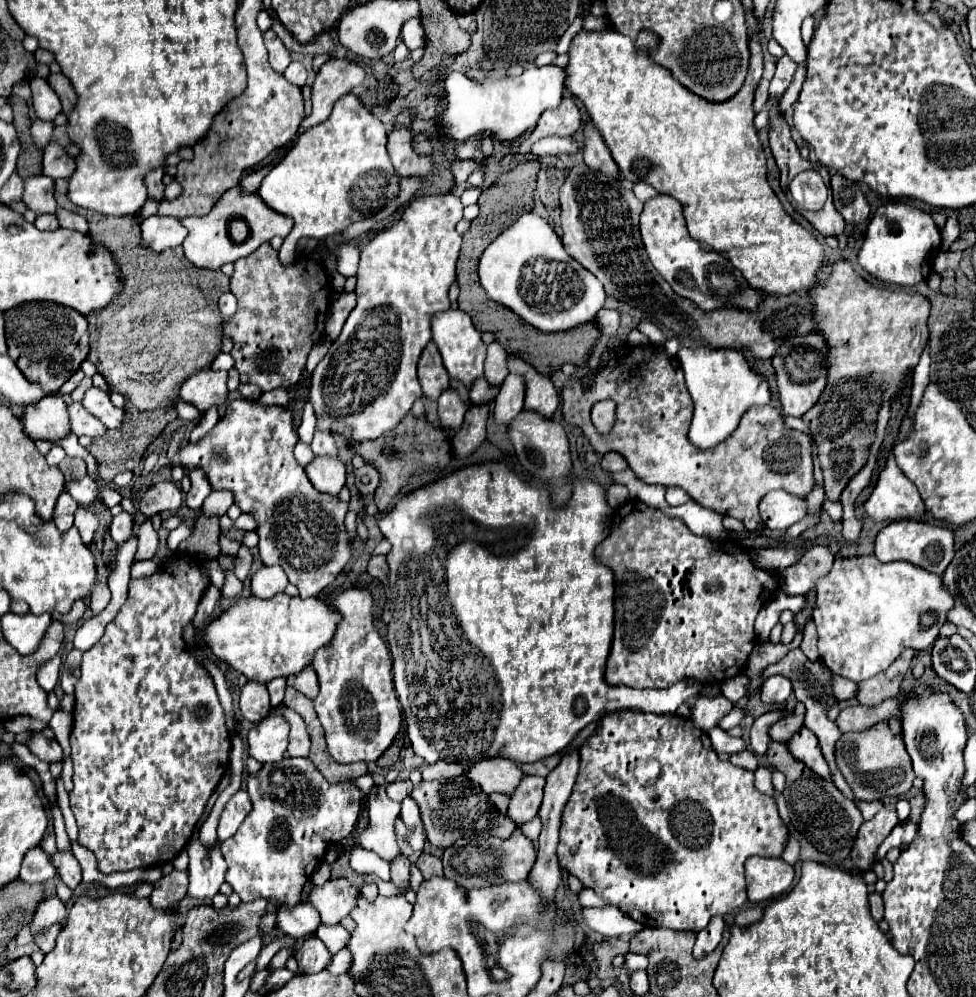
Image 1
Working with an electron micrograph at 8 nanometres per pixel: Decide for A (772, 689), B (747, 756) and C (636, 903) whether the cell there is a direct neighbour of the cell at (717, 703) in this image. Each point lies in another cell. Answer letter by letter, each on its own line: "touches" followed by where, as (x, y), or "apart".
A: apart
B: apart
C: touches (697, 726)

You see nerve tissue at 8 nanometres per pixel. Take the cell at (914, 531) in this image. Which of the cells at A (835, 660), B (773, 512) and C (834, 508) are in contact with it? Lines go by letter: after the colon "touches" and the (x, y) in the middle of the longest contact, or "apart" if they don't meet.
A: touches (907, 562)
B: apart
C: apart

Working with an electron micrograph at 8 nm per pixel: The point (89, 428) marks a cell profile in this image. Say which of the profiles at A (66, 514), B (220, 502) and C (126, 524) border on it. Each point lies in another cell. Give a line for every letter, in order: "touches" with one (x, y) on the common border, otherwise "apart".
A: apart
B: apart
C: apart

